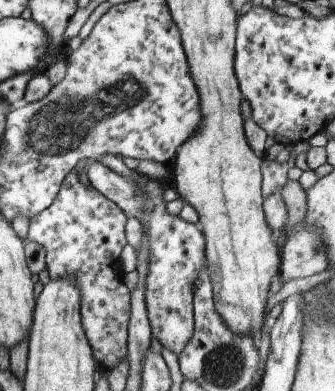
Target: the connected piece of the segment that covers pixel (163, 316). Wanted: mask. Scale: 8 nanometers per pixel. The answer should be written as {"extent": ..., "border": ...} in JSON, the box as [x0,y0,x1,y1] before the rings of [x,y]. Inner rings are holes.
{"extent":[87,162,207,353],"border":[[[99,162],[87,166],[87,178],[103,196],[112,200],[126,213],[135,217],[149,236],[149,266],[145,276],[145,304],[149,315],[152,335],[165,349],[177,353],[183,352],[195,332],[194,291],[195,280],[201,271],[207,268],[205,256],[206,241],[203,230],[194,223],[167,212],[167,202],[163,194],[172,187],[171,181],[157,182],[147,176],[141,176],[141,185],[133,178],[123,178],[117,172]]]}

